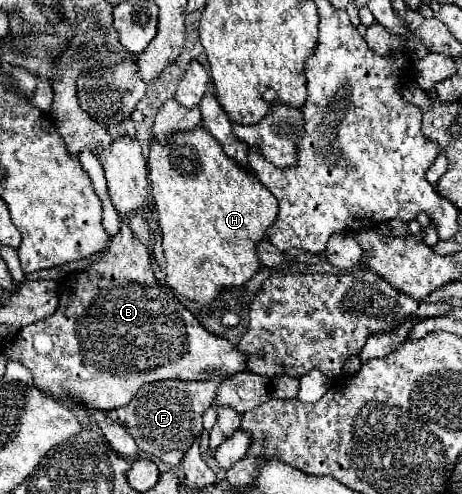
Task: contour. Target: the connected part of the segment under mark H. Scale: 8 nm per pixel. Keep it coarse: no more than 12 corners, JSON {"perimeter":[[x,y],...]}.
{"perimeter":[[210,132],[152,142],[166,284],[206,304],[260,272],[278,202]]}

